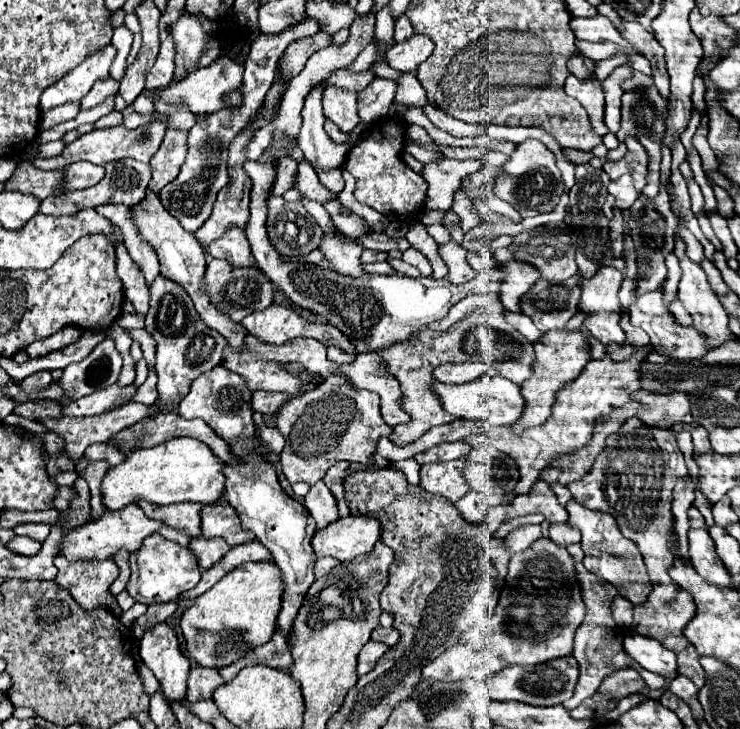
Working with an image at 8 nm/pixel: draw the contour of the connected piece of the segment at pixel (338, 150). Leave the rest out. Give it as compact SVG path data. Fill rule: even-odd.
M319 84L311 90L311 94L305 100L303 126L297 138L297 146L303 150L307 162L313 168L327 172L327 170L335 170L343 166L345 156L349 152L349 144L337 144L325 134L321 92L323 92L323 86Z

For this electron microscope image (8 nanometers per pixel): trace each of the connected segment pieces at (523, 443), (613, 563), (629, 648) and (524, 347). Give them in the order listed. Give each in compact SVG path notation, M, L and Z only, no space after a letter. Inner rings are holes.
M625 310L625 316L621 318L621 328L625 332L625 342L629 346L633 346L635 352L621 362L611 360L609 354L605 354L601 360L591 360L589 366L585 366L583 372L577 376L577 380L573 380L573 384L569 384L569 388L561 388L561 392L557 392L553 412L545 424L525 428L521 436L515 436L513 430L509 430L505 426L501 426L501 428L489 426L487 428L485 434L489 438L497 436L497 450L511 456L519 466L521 480L515 486L515 494L527 494L535 486L541 470L549 464L551 458L583 448L593 436L593 426L595 426L597 416L607 416L613 408L627 404L631 392L641 390L639 366L653 352L653 346L649 344L649 336L645 332L641 332L641 328L635 328L631 324L629 310Z
M569 500L569 504L565 508L569 512L569 524L579 528L583 534L581 548L585 552L585 562L583 562L585 568L589 572L605 578L613 586L617 586L619 594L625 596L631 604L643 604L651 584L649 584L647 570L637 544L633 544L629 538L625 538L619 532L617 522L613 520L611 514L589 510L589 508L577 504L575 500Z
M627 634L623 640L625 652L637 660L645 670L655 672L663 678L677 676L677 656L673 656L671 650L663 648L657 640L641 636L641 634Z
M473 312L471 316L467 316L465 320L453 324L445 332L435 332L435 330L429 330L429 328L421 328L421 332L417 332L417 336L413 336L413 340L405 340L401 344L391 344L389 348L381 348L381 352L377 352L377 354L381 356L381 360L385 362L385 366L389 368L389 372L399 380L401 392L403 392L403 396L401 396L401 408L411 416L411 422L409 424L395 426L393 428L393 434L389 436L389 440L393 444L405 446L405 444L411 444L417 438L421 438L431 426L439 426L439 424L447 424L447 422L453 422L455 420L455 416L449 416L441 408L441 402L437 402L437 396L433 392L429 392L429 386L431 386L431 370L435 366L445 364L445 362L485 362L485 364L491 364L497 372L501 372L501 376L509 378L515 384L521 384L523 380L527 380L531 376L533 344L527 338L523 338L511 324L503 322L503 326L493 328L489 324L489 314L485 314L485 312Z

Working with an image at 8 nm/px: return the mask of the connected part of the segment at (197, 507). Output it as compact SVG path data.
M137 502L141 510L151 518L159 520L169 528L183 530L189 538L201 538L201 508L203 504L193 504L193 502L181 502L181 504L169 504L169 506L159 506L151 502Z

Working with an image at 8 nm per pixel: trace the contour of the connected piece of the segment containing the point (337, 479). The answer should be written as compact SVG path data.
M337 462L333 468L327 470L323 482L329 490L333 490L337 506L339 506L339 518L347 516L347 504L345 504L345 488L343 488L343 478L347 474L347 462Z

